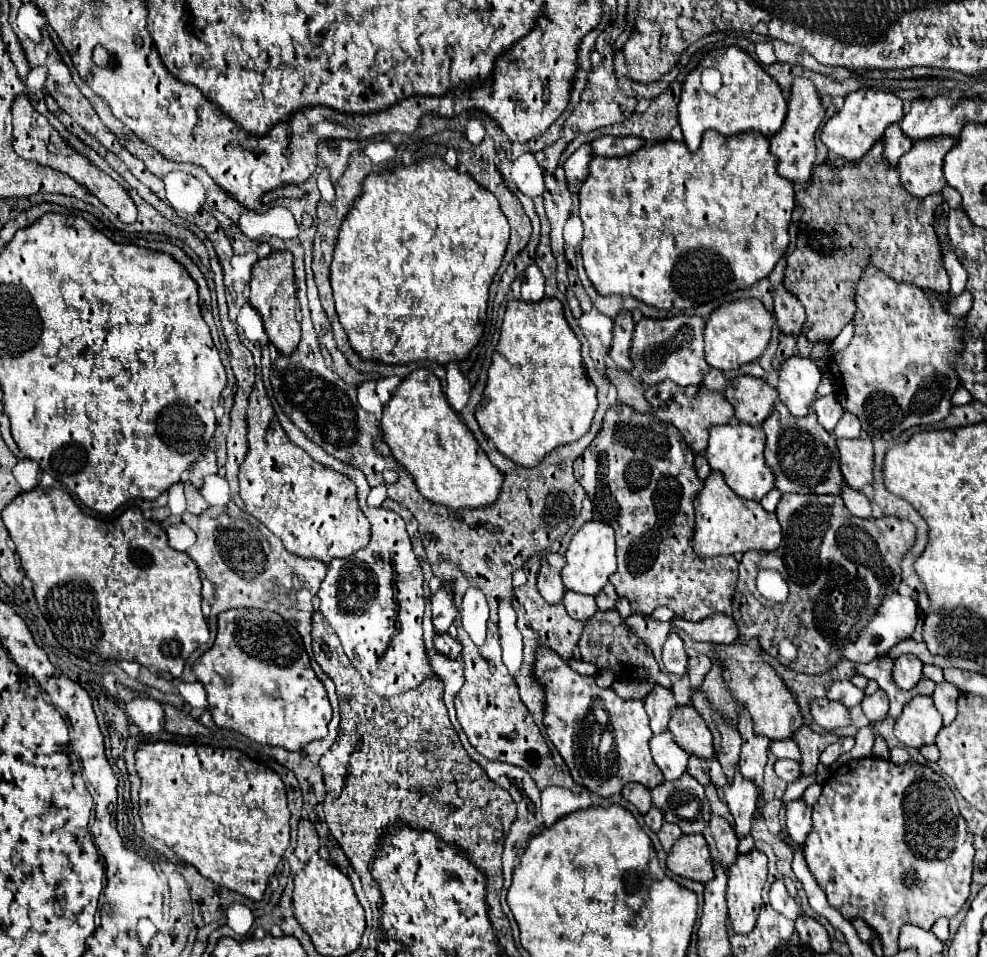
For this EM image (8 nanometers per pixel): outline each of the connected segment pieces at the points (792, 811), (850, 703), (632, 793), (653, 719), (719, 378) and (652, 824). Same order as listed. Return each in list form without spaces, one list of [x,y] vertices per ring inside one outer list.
[[[790,801],[786,805],[786,825],[788,825],[788,835],[800,845],[804,847],[810,831],[812,831],[812,809],[802,801]]]
[[[834,681],[828,691],[826,691],[826,697],[832,699],[832,701],[838,701],[846,707],[854,707],[854,705],[860,705],[862,697],[864,697],[864,691],[854,687],[850,681]]]
[[[628,783],[624,789],[622,789],[622,795],[624,799],[628,799],[642,815],[652,807],[652,799],[650,799],[650,791],[640,785],[640,783]]]
[[[656,685],[644,697],[644,709],[650,717],[650,729],[654,731],[654,735],[660,735],[660,731],[668,731],[672,711],[676,709],[676,701],[674,701],[672,691],[662,685]]]
[[[710,369],[710,373],[704,377],[704,387],[710,391],[716,391],[716,393],[724,393],[728,387],[724,373],[718,369]]]
[[[652,807],[652,809],[644,815],[644,821],[646,821],[646,825],[650,827],[650,831],[658,833],[660,827],[662,827],[662,823],[664,823],[664,817],[662,817],[662,813],[660,813],[656,807]]]

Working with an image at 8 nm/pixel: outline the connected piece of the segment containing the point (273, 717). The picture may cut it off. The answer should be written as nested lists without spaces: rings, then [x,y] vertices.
[[[230,609],[220,613],[218,637],[214,645],[194,661],[192,671],[208,693],[208,709],[218,727],[238,731],[260,745],[284,747],[288,751],[300,751],[310,741],[328,735],[332,707],[324,685],[310,665],[298,631],[272,611]]]

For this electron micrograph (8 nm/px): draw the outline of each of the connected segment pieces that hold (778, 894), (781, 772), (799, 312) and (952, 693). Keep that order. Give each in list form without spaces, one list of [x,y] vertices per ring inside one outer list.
[[[782,879],[774,881],[774,885],[772,885],[772,889],[770,889],[770,905],[772,905],[778,913],[782,913],[784,917],[788,917],[790,921],[796,921],[796,919],[800,917],[800,913],[802,913],[798,901],[786,891]]]
[[[778,759],[776,763],[774,763],[774,771],[776,771],[776,775],[780,777],[780,779],[784,779],[784,781],[788,781],[788,783],[792,783],[792,781],[796,781],[798,779],[798,761],[792,761],[792,759]]]
[[[782,285],[776,287],[774,291],[774,317],[776,317],[778,329],[784,335],[792,335],[792,337],[802,335],[804,307],[792,293],[784,291]]]
[[[938,683],[934,691],[934,705],[938,713],[944,717],[944,725],[952,723],[956,717],[956,701],[960,697],[960,689],[954,683]]]

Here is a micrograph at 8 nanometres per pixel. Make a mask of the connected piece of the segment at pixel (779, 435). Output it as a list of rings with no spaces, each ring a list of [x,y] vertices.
[[[778,401],[762,427],[766,431],[766,463],[774,473],[774,485],[780,493],[840,495],[844,477],[840,475],[836,439],[818,423],[814,409],[810,409],[808,417],[796,419],[788,407]]]

